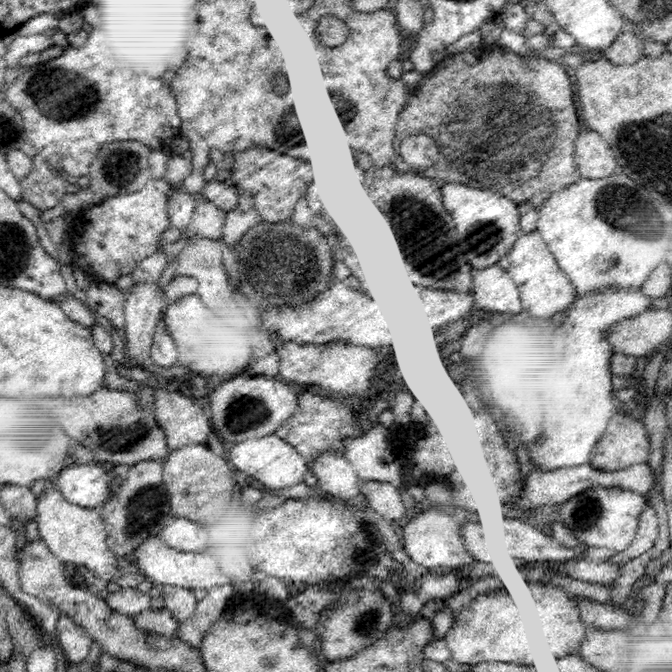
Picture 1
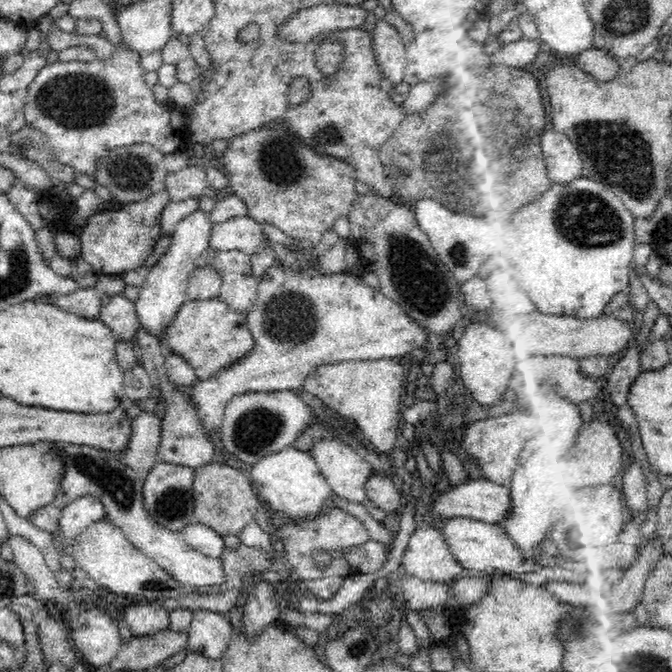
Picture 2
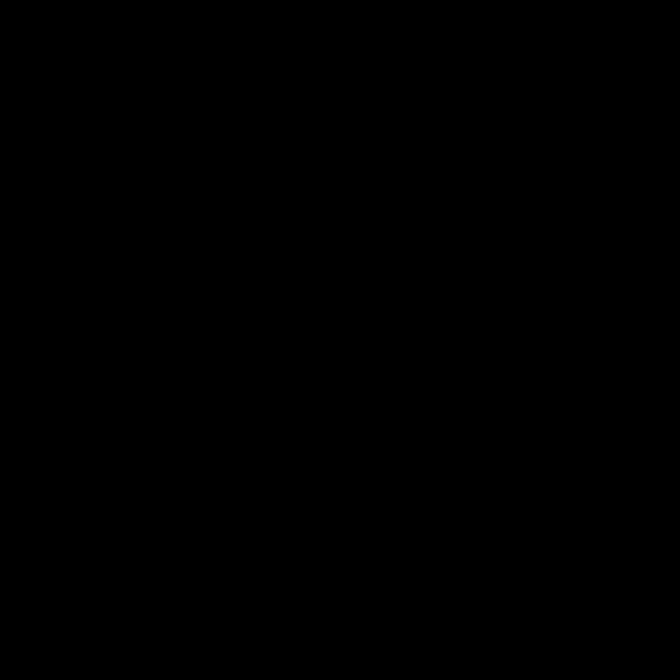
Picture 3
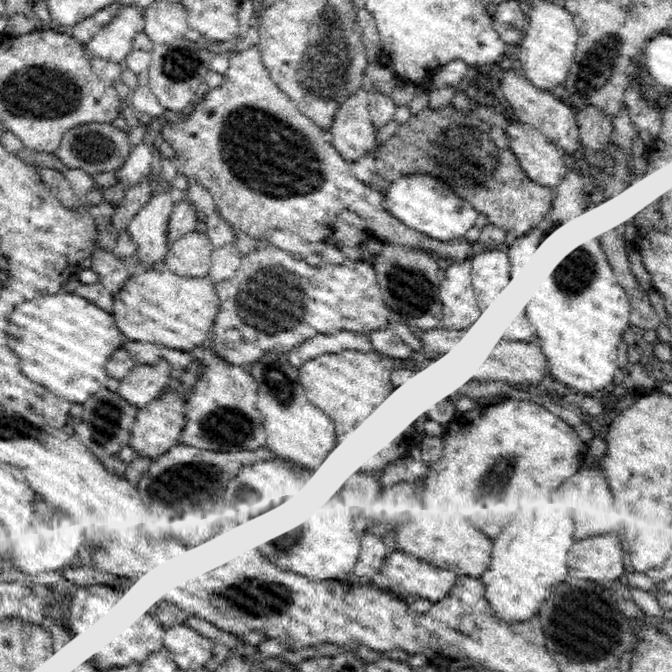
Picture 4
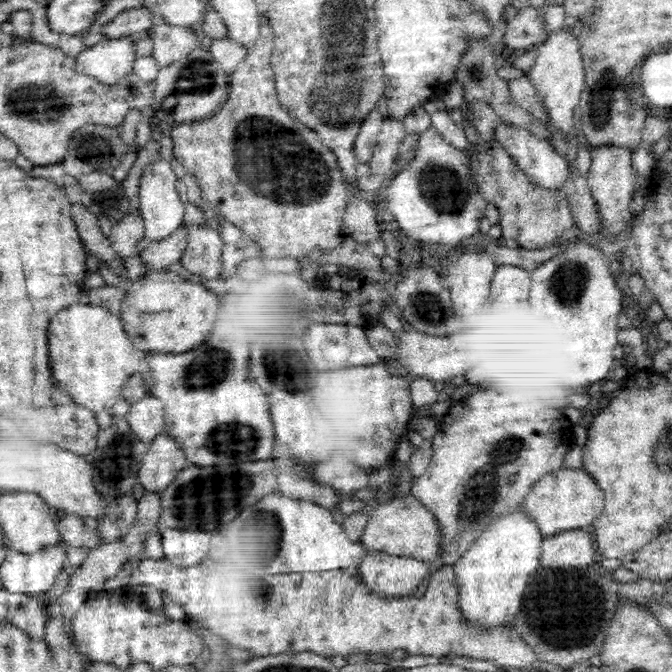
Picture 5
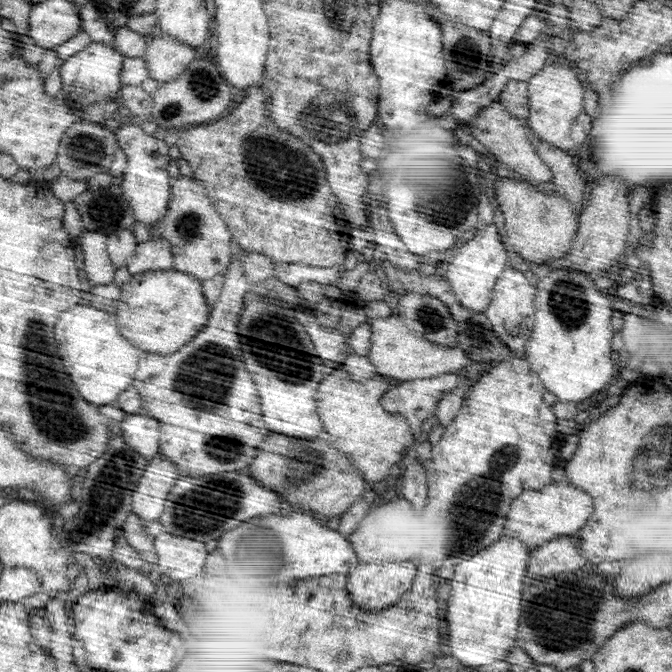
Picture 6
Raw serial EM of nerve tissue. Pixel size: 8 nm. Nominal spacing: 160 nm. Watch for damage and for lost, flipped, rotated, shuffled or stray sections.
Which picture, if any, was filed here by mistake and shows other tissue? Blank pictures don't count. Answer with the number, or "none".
none

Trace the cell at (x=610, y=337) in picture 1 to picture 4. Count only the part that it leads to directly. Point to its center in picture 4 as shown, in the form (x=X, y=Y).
(x=516, y=363)

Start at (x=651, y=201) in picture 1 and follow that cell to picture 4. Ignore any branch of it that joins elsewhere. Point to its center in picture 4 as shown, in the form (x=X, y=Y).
(x=575, y=302)

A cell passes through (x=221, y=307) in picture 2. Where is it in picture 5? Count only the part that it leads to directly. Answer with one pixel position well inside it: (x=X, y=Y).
(x=164, y=313)

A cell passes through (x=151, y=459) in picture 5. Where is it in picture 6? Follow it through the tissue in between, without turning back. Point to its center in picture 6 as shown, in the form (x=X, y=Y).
(x=160, y=475)

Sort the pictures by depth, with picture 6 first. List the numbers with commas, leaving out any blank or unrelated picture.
6, 5, 4, 2, 1

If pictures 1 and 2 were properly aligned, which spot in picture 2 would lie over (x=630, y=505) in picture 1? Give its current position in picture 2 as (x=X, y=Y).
(x=615, y=499)

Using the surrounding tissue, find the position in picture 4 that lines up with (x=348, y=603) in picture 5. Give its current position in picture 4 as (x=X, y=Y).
(x=364, y=614)

